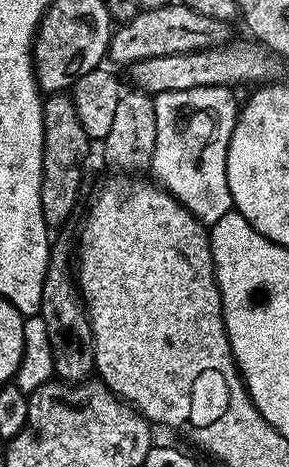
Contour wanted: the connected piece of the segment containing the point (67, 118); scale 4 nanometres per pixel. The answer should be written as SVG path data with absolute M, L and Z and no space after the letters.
M72 93L48 95L43 101L43 176L39 200L43 204L45 223L51 228L63 225L72 216L73 209L81 198L81 165L89 154L89 146L91 146L91 139L83 130L83 124L79 122L79 112L75 112Z

